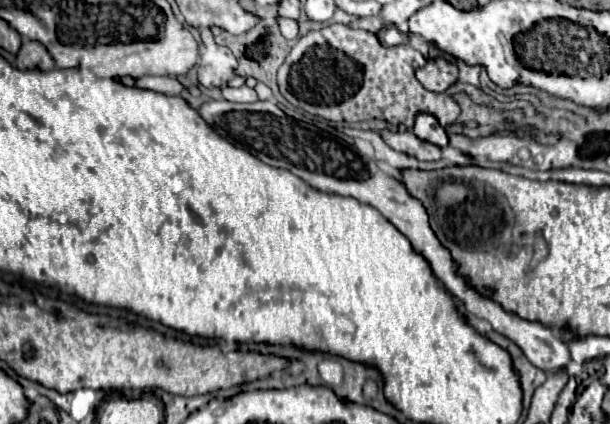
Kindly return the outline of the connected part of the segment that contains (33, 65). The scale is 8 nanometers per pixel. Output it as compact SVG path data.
M26 40L16 56L16 66L20 70L52 70L54 60L40 42Z

